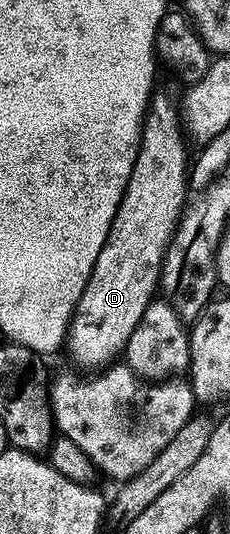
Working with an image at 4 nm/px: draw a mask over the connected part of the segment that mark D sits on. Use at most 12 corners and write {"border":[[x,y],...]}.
{"border":[[154,97],[68,327],[85,370],[124,351],[185,206],[183,124]]}

